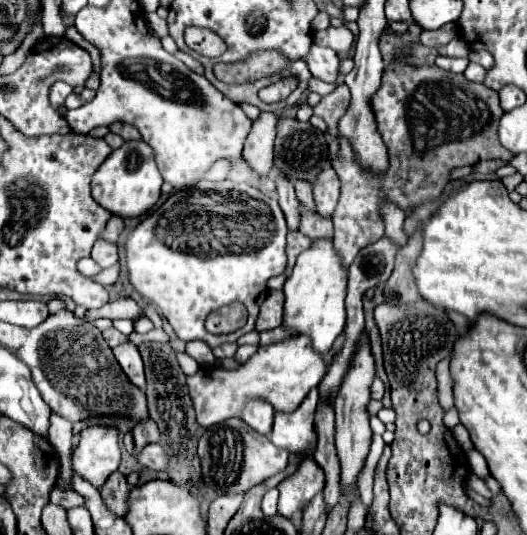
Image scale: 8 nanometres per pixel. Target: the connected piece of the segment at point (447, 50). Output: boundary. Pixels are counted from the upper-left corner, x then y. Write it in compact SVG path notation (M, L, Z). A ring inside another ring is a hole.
M455 36L449 44L437 48L437 52L443 54L443 56L467 56L469 54L469 46L467 46L467 42L463 42L461 36Z

